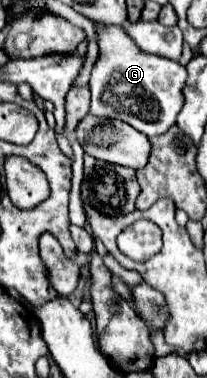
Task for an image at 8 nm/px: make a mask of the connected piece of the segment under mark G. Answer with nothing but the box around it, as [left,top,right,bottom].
[89,22,187,134]

